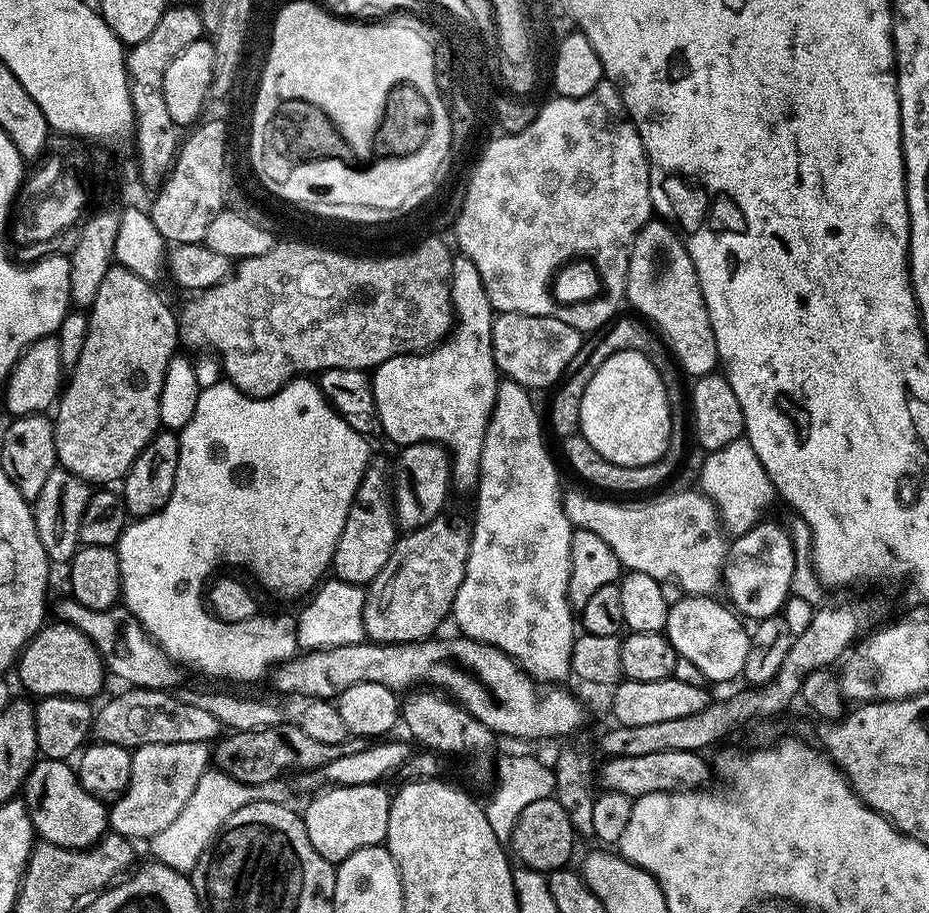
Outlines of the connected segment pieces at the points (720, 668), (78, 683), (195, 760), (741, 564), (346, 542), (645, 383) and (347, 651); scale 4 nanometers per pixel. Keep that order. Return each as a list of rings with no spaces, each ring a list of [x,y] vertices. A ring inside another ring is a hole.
[[[712,596],[679,597],[681,600],[668,609],[663,633],[674,646],[677,657],[694,663],[704,675],[705,681],[724,684],[739,677],[746,666],[746,654],[750,639],[745,621],[727,603],[719,604]]]
[[[48,622],[40,629],[36,637],[24,647],[20,653],[20,659],[15,665],[14,672],[20,675],[20,684],[28,693],[36,698],[45,696],[79,696],[81,698],[93,698],[100,692],[100,687],[104,684],[106,669],[104,660],[100,657],[100,651],[94,646],[94,642],[82,634],[74,626],[63,622]]]
[[[166,742],[135,749],[128,790],[111,801],[108,808],[111,831],[133,842],[151,841],[182,814],[182,806],[190,802],[190,794],[194,794],[198,782],[209,771],[208,766],[210,768],[210,748],[202,742]]]
[[[761,519],[759,524],[746,530],[746,534],[735,537],[729,543],[728,557],[724,563],[723,591],[728,591],[727,599],[731,607],[741,617],[749,621],[752,619],[752,622],[777,615],[783,609],[791,593],[794,578],[794,550],[787,527],[768,519]]]
[[[375,457],[369,463],[355,492],[355,500],[347,515],[346,526],[342,526],[342,538],[338,538],[338,546],[334,550],[331,571],[335,579],[361,586],[371,584],[374,578],[378,578],[378,570],[386,566],[386,558],[390,558],[397,539],[398,525],[392,510],[388,464],[386,460],[384,462]]]
[[[619,350],[598,367],[594,378],[590,379],[590,384],[586,387],[586,392],[582,394],[578,432],[611,464],[637,468],[643,464],[653,464],[662,458],[672,437],[673,419],[674,409],[668,403],[668,391],[654,362],[650,362],[650,358],[646,358],[646,354],[638,350]]]
[[[463,634],[455,635],[448,636],[445,640],[429,638],[405,644],[361,642],[333,648],[304,650],[294,655],[291,660],[275,666],[271,673],[272,684],[280,692],[293,692],[296,696],[318,700],[339,698],[346,690],[350,690],[350,686],[358,686],[358,682],[378,682],[378,686],[386,686],[397,694],[420,690],[427,686],[432,690],[443,690],[497,737],[517,736],[520,740],[548,740],[551,736],[568,738],[584,728],[584,708],[580,705],[579,698],[571,696],[564,686],[549,686],[547,683],[537,682],[501,648],[495,648],[494,645],[481,640],[472,640]]]

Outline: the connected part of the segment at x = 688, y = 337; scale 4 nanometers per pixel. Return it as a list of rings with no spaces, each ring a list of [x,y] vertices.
[[[653,218],[638,230],[628,252],[624,295],[627,303],[632,303],[641,312],[639,315],[654,325],[685,377],[711,376],[717,371],[720,355],[698,274],[679,232],[668,221]]]

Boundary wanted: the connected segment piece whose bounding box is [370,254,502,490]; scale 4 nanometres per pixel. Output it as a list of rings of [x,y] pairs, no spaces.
[[[456,254],[452,258],[452,281],[450,298],[454,313],[454,327],[448,339],[426,352],[414,352],[411,356],[395,356],[382,362],[371,373],[372,393],[376,402],[376,413],[380,419],[381,433],[396,443],[396,446],[434,442],[443,444],[452,455],[452,482],[457,489],[475,489],[480,478],[480,455],[488,423],[494,410],[496,392],[500,389],[501,373],[494,362],[492,349],[492,322],[494,309],[486,286],[482,286],[482,274],[470,258]]]

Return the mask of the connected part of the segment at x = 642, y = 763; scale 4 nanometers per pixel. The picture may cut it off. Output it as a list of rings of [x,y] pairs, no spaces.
[[[663,752],[662,754],[638,754],[637,756],[613,756],[605,759],[604,765],[599,765],[598,780],[604,783],[603,787],[610,792],[621,792],[633,798],[654,794],[655,792],[674,792],[677,790],[700,790],[710,780],[710,764],[704,761],[705,757],[698,752]]]

